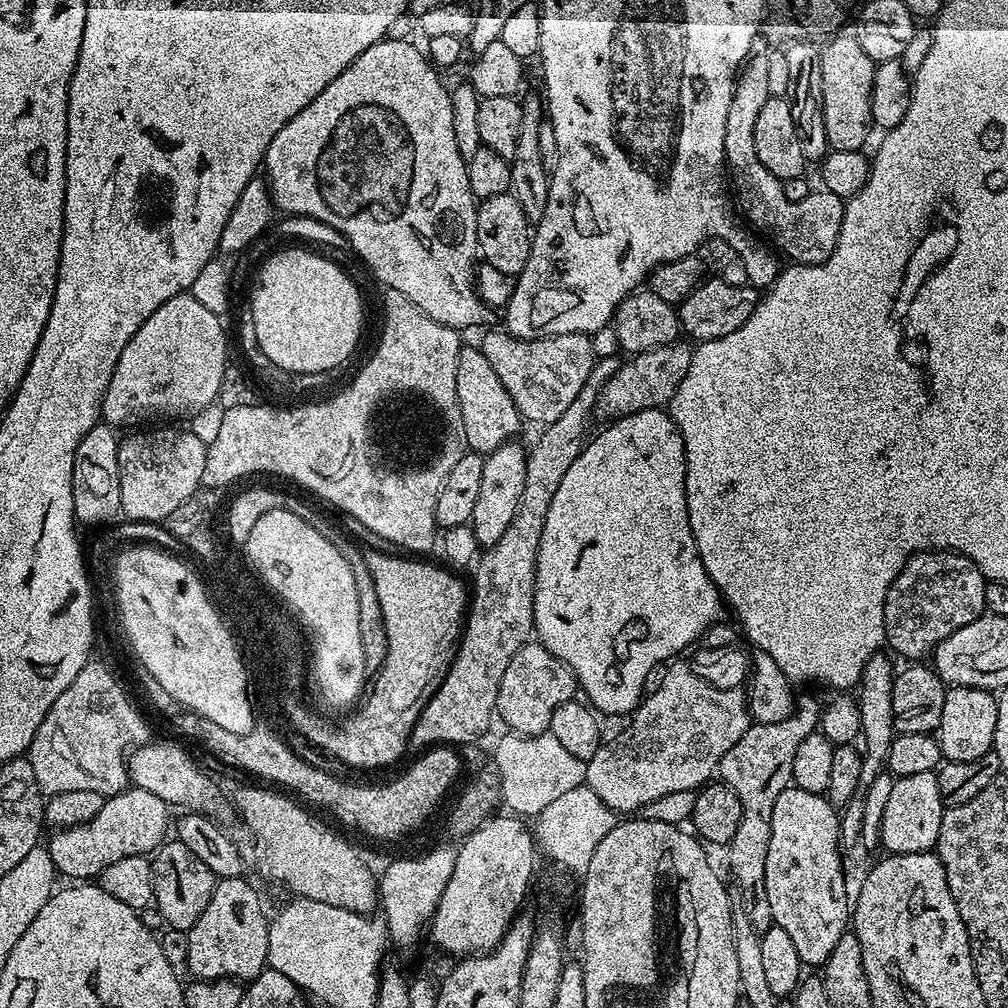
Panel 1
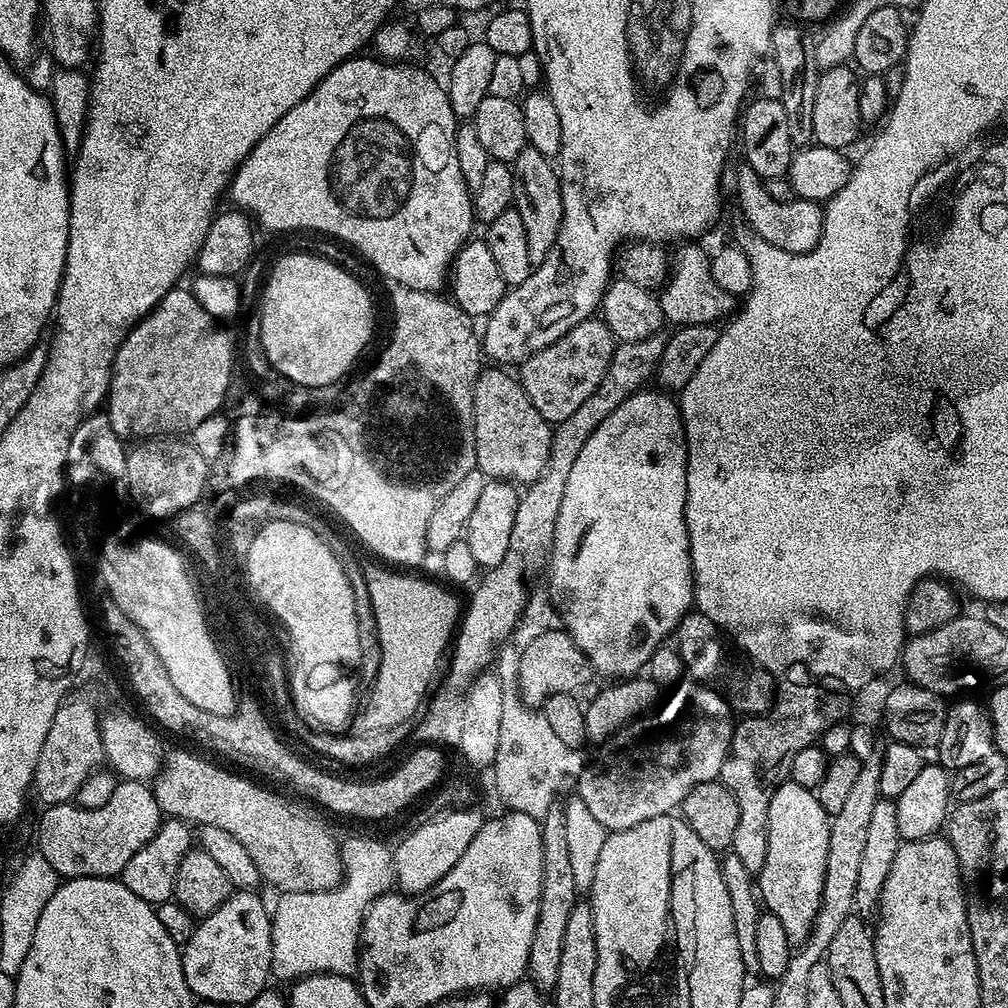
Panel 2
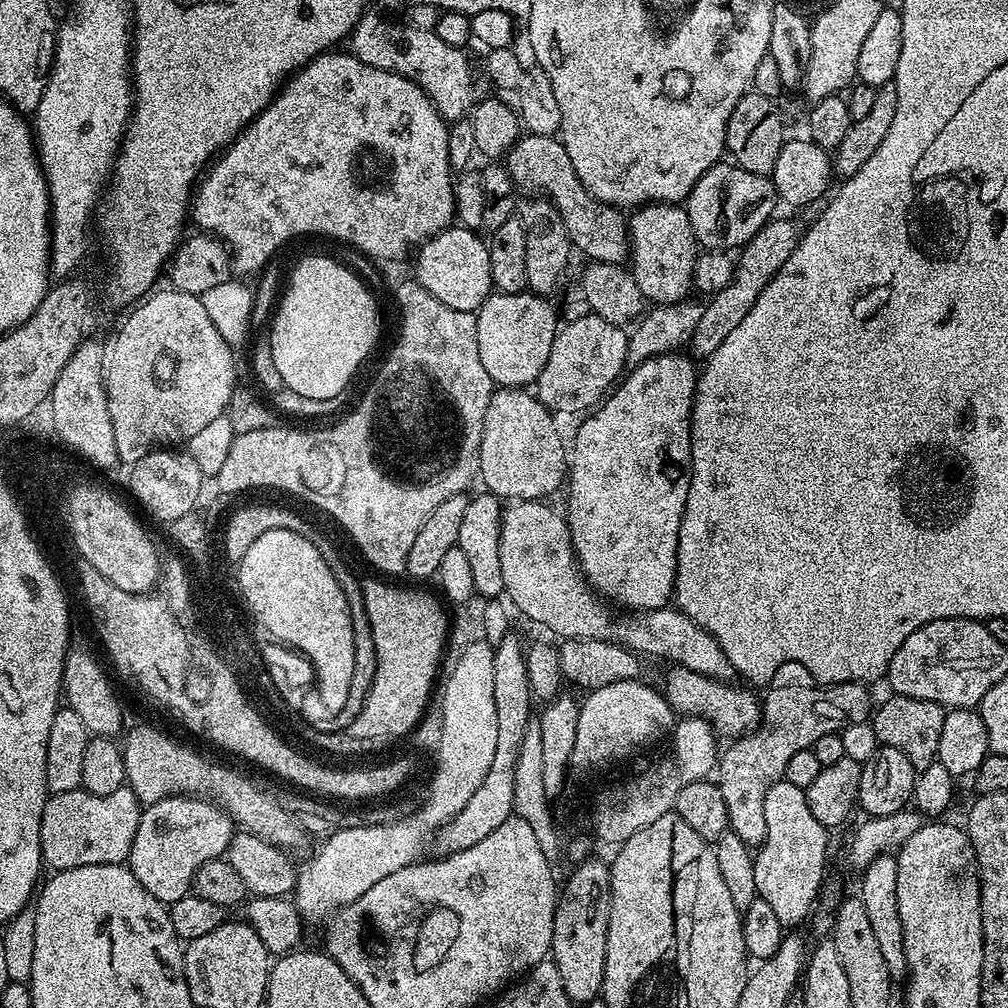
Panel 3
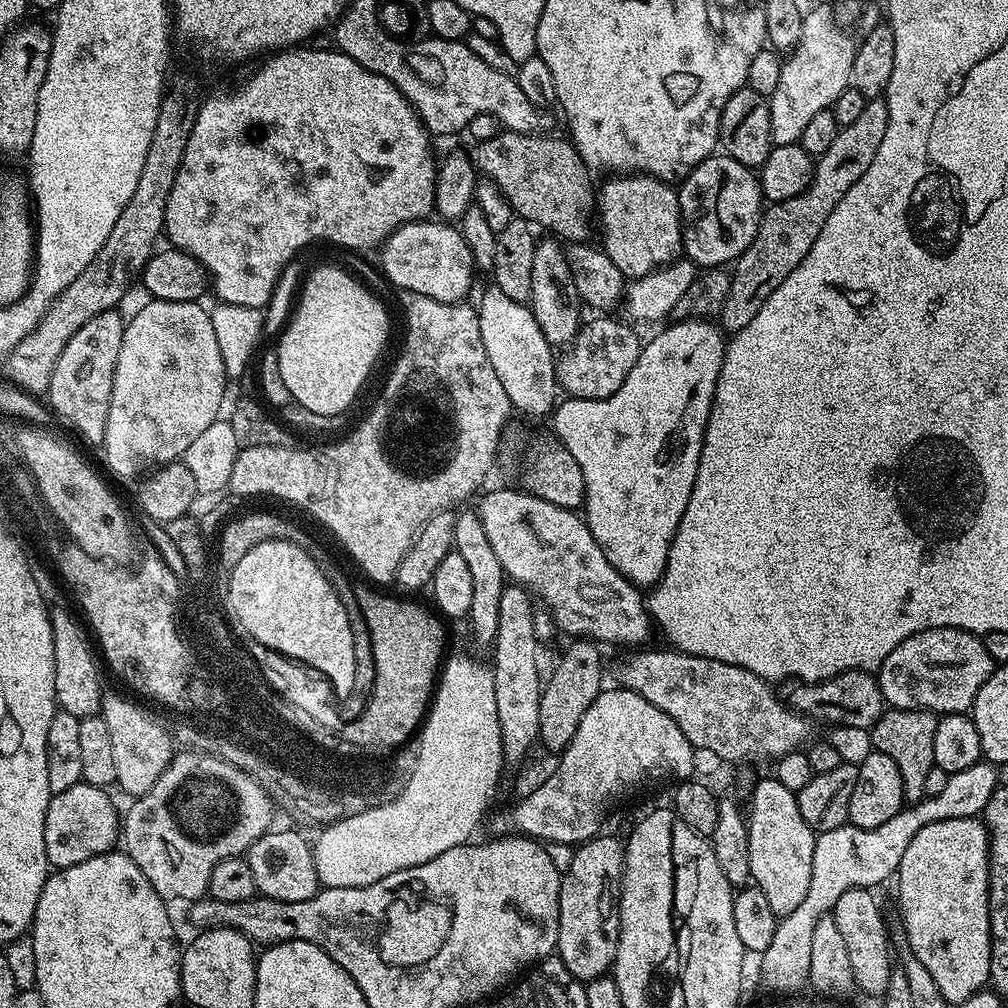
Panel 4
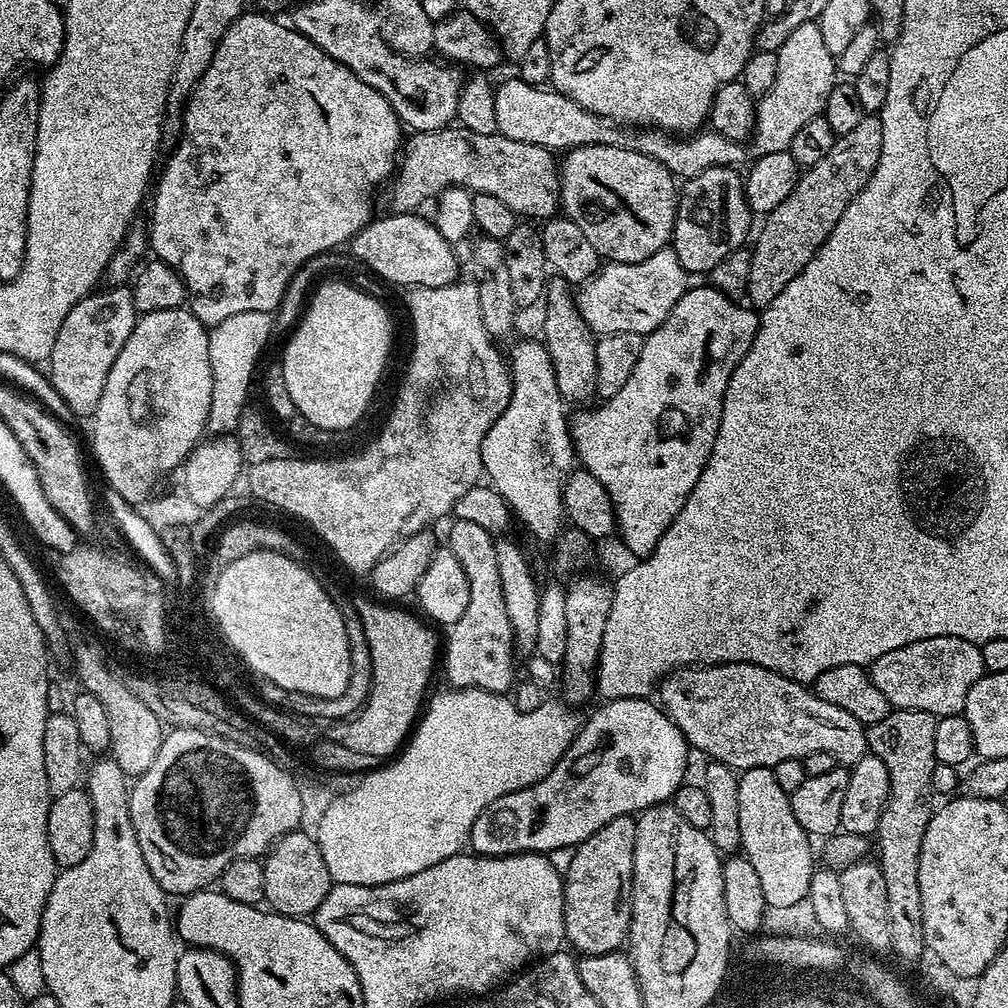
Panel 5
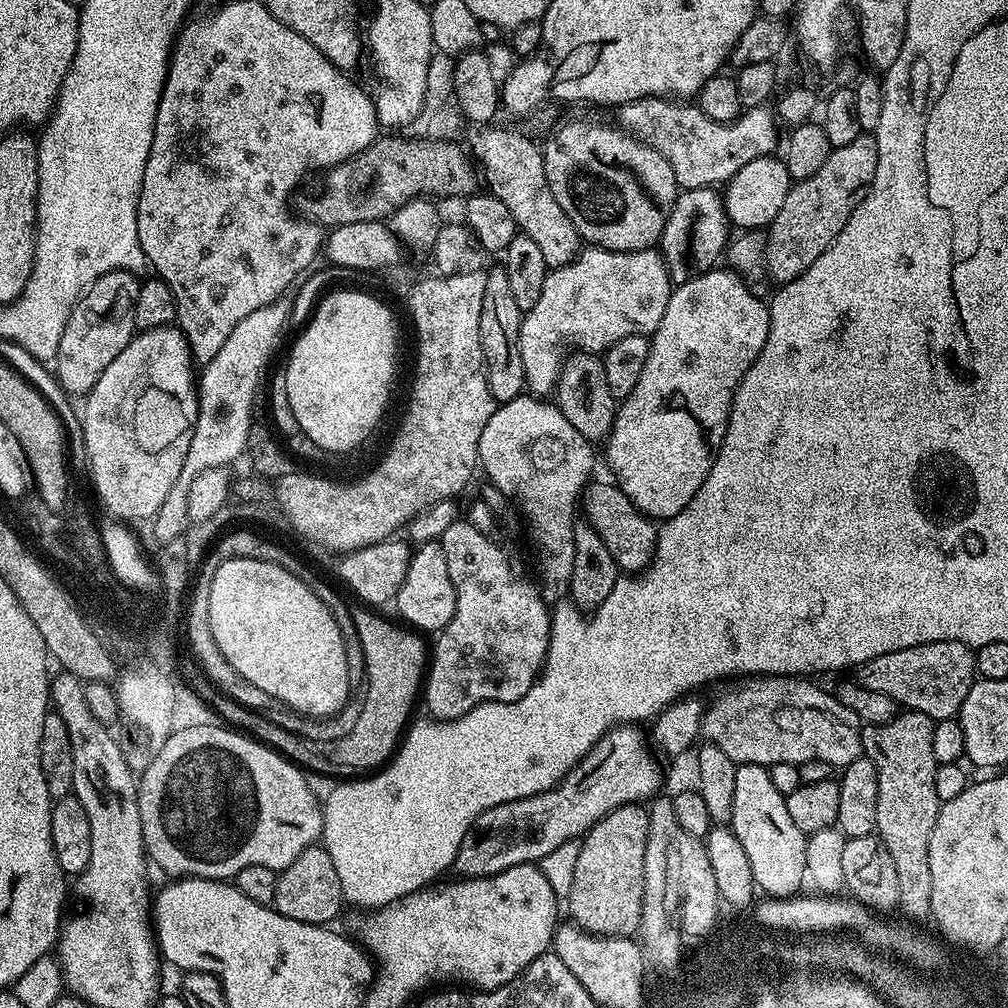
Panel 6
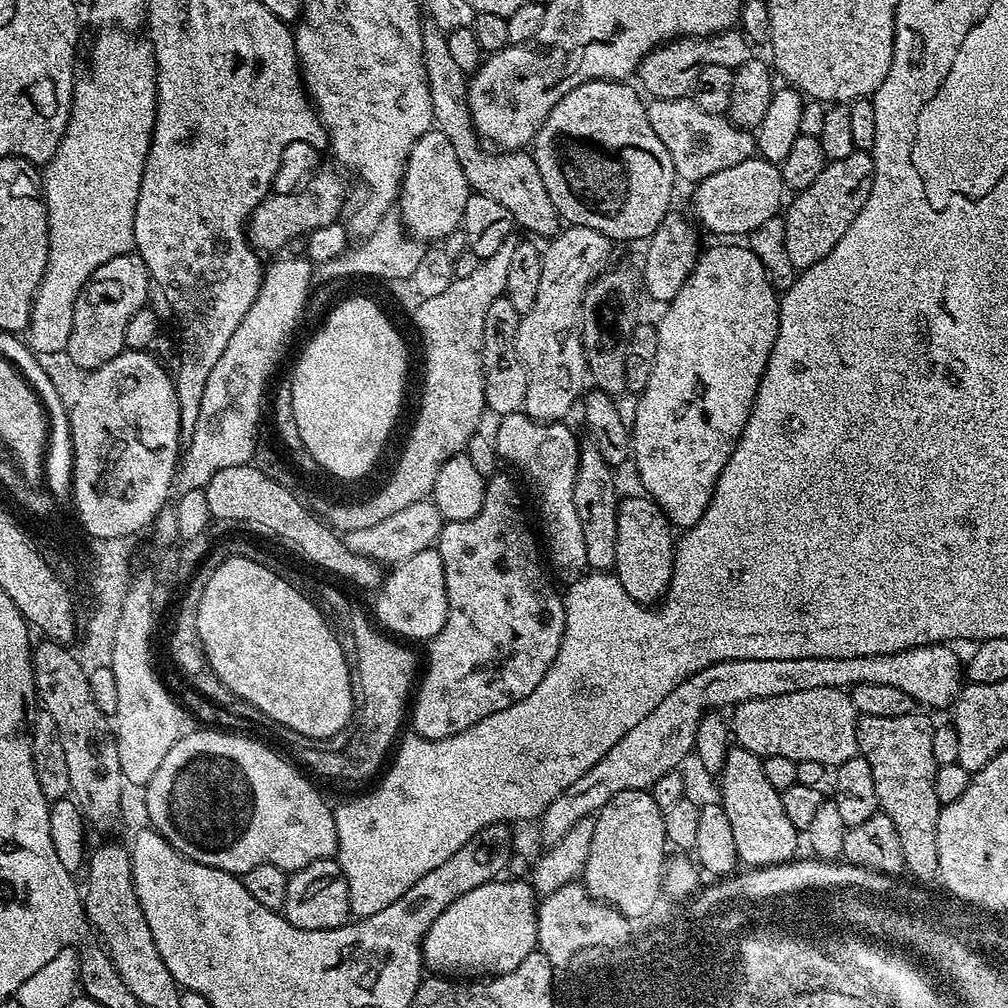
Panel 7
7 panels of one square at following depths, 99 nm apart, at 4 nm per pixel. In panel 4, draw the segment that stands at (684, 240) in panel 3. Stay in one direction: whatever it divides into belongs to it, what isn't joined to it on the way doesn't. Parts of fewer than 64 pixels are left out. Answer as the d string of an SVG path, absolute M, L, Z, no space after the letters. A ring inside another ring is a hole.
M616 174L605 180L595 193L595 211L598 220L600 216L599 243L610 262L625 278L635 278L677 259L683 242L677 189L669 181L643 174Z

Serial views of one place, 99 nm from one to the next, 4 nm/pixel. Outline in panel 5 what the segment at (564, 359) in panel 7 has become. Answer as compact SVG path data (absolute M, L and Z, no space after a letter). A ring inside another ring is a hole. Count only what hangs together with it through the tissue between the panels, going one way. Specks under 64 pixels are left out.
M669 246L633 264L605 263L600 271L586 281L576 296L576 309L591 326L593 333L613 336L615 332L633 332L644 336L668 317L670 310L690 287L690 274Z

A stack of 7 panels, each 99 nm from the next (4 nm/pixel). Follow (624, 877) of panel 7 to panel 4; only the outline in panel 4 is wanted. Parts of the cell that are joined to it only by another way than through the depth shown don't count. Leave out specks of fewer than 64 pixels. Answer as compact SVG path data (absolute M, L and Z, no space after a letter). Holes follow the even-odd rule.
M597 834L575 849L570 868L562 874L560 882L560 913L555 955L581 982L596 980L605 975L616 961L620 937L620 878L624 875L624 844L612 836Z

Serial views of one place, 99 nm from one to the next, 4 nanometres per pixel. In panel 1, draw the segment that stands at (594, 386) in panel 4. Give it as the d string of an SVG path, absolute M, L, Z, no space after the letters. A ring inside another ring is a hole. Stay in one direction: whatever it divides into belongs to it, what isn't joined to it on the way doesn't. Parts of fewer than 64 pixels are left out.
M507 330L488 332L478 341L486 362L494 366L494 372L502 381L502 386L514 398L521 417L533 420L539 426L547 426L566 414L566 406L578 398L578 390L586 386L588 375L598 359L593 337L583 332L543 336L537 340L523 340L511 336Z

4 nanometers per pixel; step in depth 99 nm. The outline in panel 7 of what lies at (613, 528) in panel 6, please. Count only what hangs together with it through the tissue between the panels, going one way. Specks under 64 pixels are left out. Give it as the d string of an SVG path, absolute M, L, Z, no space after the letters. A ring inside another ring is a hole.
M647 495L628 496L616 505L618 546L616 547L615 579L634 602L655 605L664 599L672 581L672 554L674 551L673 525L668 515Z

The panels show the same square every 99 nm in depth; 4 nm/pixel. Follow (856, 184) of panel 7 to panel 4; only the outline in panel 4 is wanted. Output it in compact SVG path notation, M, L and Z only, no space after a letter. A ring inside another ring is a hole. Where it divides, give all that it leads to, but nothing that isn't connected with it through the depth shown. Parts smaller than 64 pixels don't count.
M869 99L862 106L860 117L856 121L850 122L850 126L840 128L834 142L830 142L830 150L826 150L826 154L822 154L815 161L812 182L807 190L794 198L775 201L763 213L757 228L757 236L750 242L748 248L735 259L734 267L731 269L730 294L726 294L726 302L720 307L718 313L719 327L725 333L735 334L738 330L742 330L742 326L748 325L754 318L754 314L758 314L758 310L762 310L762 302L766 302L766 298L770 298L770 294L774 290L778 290L778 286L782 286L782 282L786 282L786 278L799 266L802 258L806 258L806 254L810 254L810 246L814 246L814 238L818 238L818 234L822 234L822 226L826 226L826 218L830 218L830 210L834 210L834 206L838 202L842 202L842 194L846 194L846 190L850 190L850 186L854 186L854 182L858 182L858 178L862 178L862 174L866 174L866 170L870 170L870 162L874 162L874 154L878 154L878 146L882 146L882 138L886 134L889 118L890 110L887 99Z

